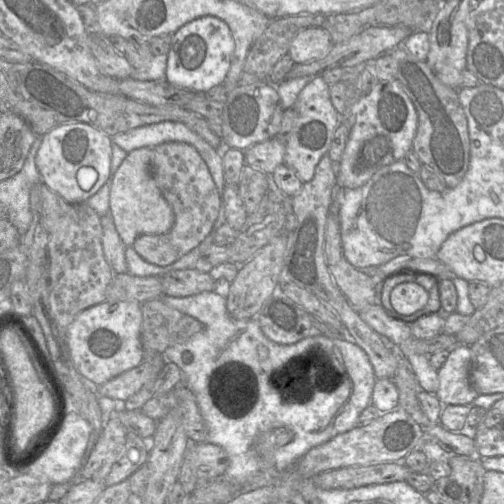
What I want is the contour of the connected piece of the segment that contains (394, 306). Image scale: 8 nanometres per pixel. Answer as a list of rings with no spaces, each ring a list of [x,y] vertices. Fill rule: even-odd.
[[[403,274],[382,282],[381,305],[395,319],[411,323],[425,315],[418,313],[428,302],[427,291],[419,284],[408,281],[418,274]]]

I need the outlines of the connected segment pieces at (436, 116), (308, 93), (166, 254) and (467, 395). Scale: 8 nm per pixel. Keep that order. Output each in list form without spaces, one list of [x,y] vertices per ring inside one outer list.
[[[402,45],[389,54],[395,63],[395,78],[404,86],[418,113],[413,150],[422,165],[437,173],[448,188],[454,188],[465,177],[470,162],[468,122],[459,101],[459,89],[444,84],[426,61],[418,60]]]
[[[321,76],[313,78],[301,90],[292,108],[296,112],[296,122],[285,143],[284,163],[295,170],[301,182],[305,183],[313,179],[317,164],[328,154],[335,130],[341,123],[341,115],[334,108],[329,85]]]
[[[165,142],[154,147],[150,171],[173,210],[174,225],[165,234],[138,236],[131,247],[147,262],[167,266],[197,247],[211,232],[219,214],[220,196],[205,161],[188,143]]]
[[[458,345],[449,351],[444,364],[437,370],[437,398],[444,405],[472,406],[473,400],[479,395],[471,386],[470,345]]]

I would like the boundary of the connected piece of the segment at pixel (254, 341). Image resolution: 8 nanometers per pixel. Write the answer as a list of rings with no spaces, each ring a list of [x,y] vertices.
[[[215,291],[202,292],[187,297],[162,296],[162,301],[168,306],[189,315],[201,322],[203,329],[183,343],[169,347],[163,353],[166,361],[176,364],[183,373],[183,382],[197,397],[201,413],[208,428],[207,443],[221,446],[229,458],[229,465],[223,479],[237,488],[250,485],[254,478],[260,478],[263,473],[281,475],[287,472],[291,465],[303,456],[309,449],[319,445],[334,436],[346,432],[358,425],[361,412],[371,404],[371,395],[376,377],[367,354],[349,338],[328,338],[315,336],[302,339],[294,344],[280,345],[269,340],[262,332],[255,318],[248,320],[233,319],[226,307],[226,297]]]

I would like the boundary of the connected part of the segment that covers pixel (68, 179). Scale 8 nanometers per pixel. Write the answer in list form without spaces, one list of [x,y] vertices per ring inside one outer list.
[[[76,122],[60,125],[43,136],[36,154],[42,183],[70,204],[85,203],[109,177],[112,139],[96,127]]]

